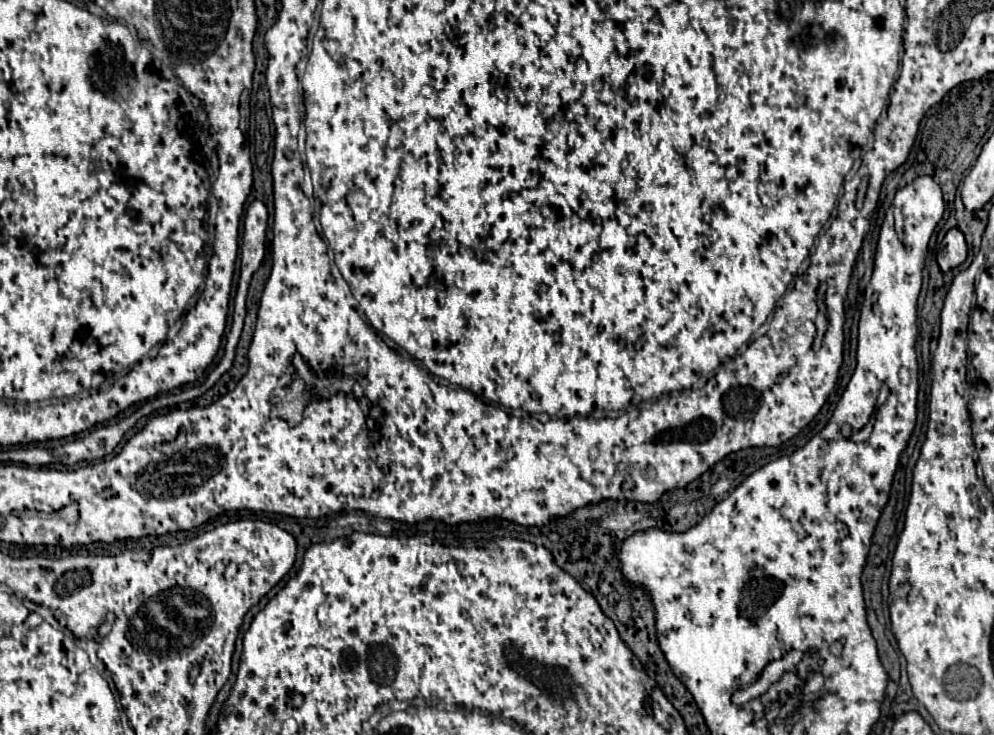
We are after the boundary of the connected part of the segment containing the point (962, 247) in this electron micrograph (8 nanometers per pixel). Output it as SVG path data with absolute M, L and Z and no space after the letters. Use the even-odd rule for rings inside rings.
M952 228L940 248L938 248L938 254L936 254L936 260L942 268L942 272L948 272L956 266L960 266L968 256L968 246L966 246L966 240L964 240L964 234L958 230L958 228Z

